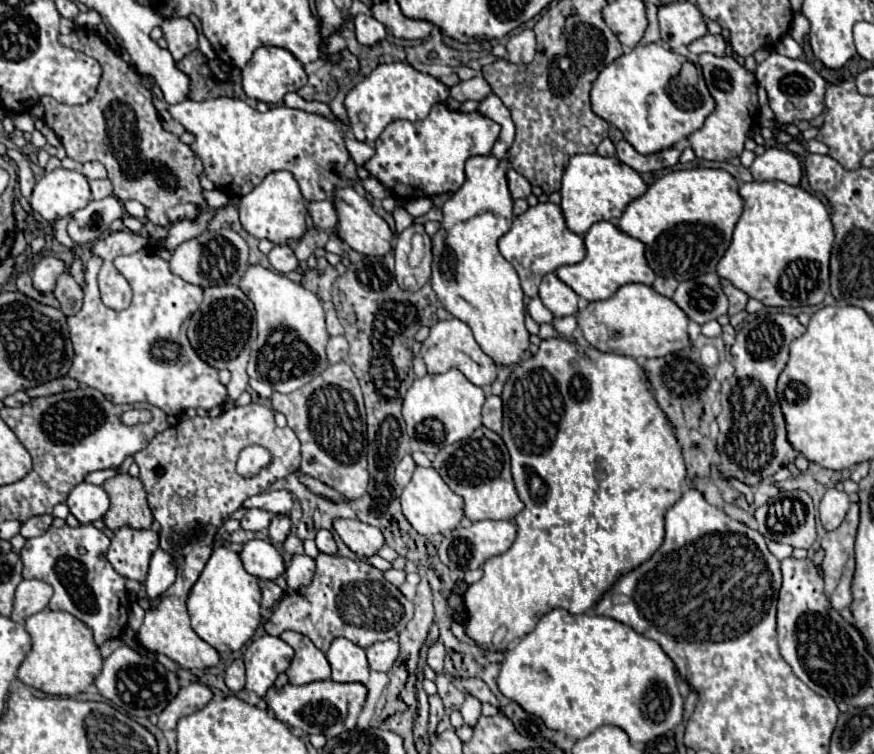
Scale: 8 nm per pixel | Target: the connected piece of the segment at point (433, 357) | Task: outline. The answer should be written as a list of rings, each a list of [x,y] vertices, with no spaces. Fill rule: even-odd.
[[[457,318],[439,320],[435,326],[431,326],[431,332],[423,340],[423,346],[421,346],[421,358],[425,360],[429,374],[441,374],[441,372],[447,372],[449,368],[457,368],[473,384],[477,384],[481,388],[491,386],[495,382],[495,378],[497,378],[497,364],[475,342],[471,328],[465,322],[457,320]]]

